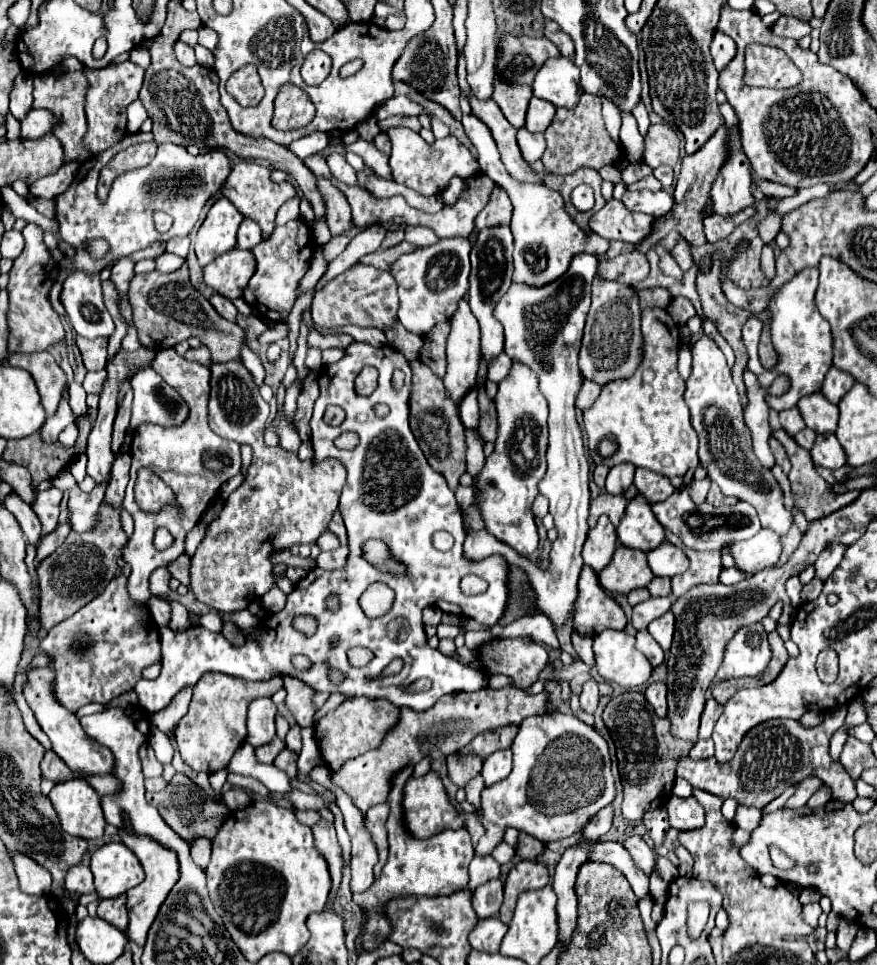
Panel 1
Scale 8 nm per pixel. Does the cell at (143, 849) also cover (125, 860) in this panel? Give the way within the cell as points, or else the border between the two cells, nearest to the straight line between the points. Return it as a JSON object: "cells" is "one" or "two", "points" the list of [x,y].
{"cells":"two","points":[[121,842],[136,855],[145,873],[144,880],[139,885],[132,887],[126,894]]}

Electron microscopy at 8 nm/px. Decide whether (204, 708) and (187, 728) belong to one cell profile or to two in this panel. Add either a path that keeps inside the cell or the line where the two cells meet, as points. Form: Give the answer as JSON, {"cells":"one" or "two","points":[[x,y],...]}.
{"cells":"one","points":[[198,723]]}

